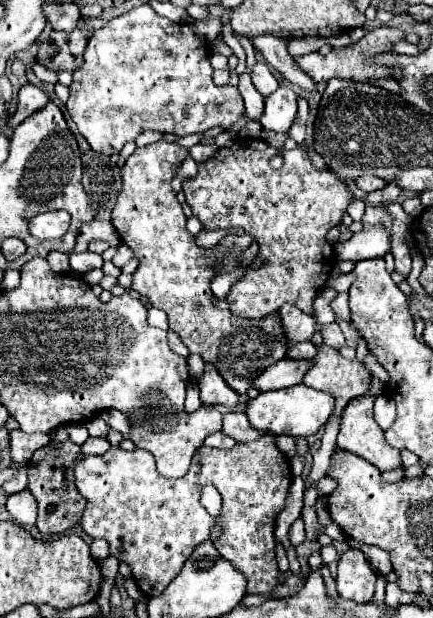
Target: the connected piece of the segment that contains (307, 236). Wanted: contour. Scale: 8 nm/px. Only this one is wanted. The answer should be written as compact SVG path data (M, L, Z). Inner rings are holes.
M236 138L236 142L234 142L230 148L218 148L212 158L208 158L206 162L200 162L196 176L194 176L194 178L188 178L188 180L182 184L182 190L184 190L184 194L186 194L186 204L192 208L192 214L200 220L200 224L202 224L204 230L242 228L242 230L244 230L246 234L250 234L250 236L254 238L254 242L258 242L258 246L260 246L258 256L262 258L262 266L260 266L260 268L248 268L248 272L246 272L238 282L232 284L232 288L230 288L230 292L228 292L228 296L226 296L226 302L230 304L230 312L232 312L234 316L240 316L240 318L264 318L264 316L276 314L284 302L296 304L302 312L314 314L314 298L316 298L316 294L322 290L322 286L326 284L326 280L328 280L328 276L330 276L330 272L332 272L332 268L334 268L334 264L336 264L336 260L332 258L332 256L334 256L334 248L332 248L330 244L326 244L324 236L326 236L326 232L328 232L330 228L334 228L336 224L340 224L340 220L342 220L342 216L344 216L344 212L346 212L346 206L348 206L350 200L354 198L354 194L350 192L350 188L348 188L334 172L330 172L330 170L316 170L316 168L312 166L308 154L306 154L302 148L284 150L284 152L282 152L284 164L282 164L282 168L278 168L278 170L274 170L274 168L270 166L270 158L274 158L276 154L278 154L278 150L272 148L272 146L268 146L264 140L256 140L256 138Z

